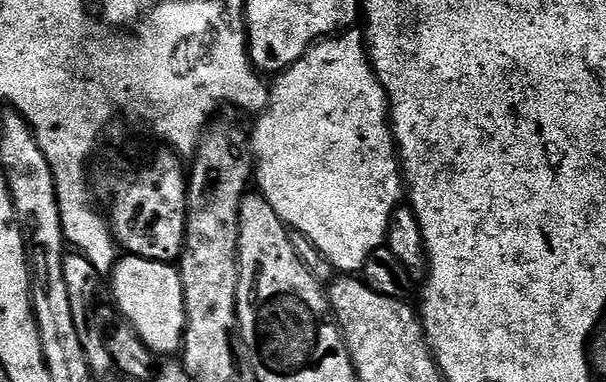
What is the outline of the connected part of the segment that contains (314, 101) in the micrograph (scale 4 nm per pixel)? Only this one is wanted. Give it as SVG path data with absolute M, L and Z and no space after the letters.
M349 29L341 31L335 35L327 36L309 47L308 52L288 70L279 72L275 76L276 84L273 82L268 96L268 105L259 112L256 128L252 131L252 147L250 155L254 160L254 183L259 194L263 195L266 201L278 213L278 217L283 221L284 226L302 233L308 238L318 253L330 263L330 265L340 273L360 273L366 265L366 257L374 253L379 247L385 246L388 238L388 226L390 217L396 207L401 206L402 196L406 188L400 169L400 156L396 149L396 140L392 137L392 125L390 122L390 112L388 109L388 95L384 87L380 84L380 79L376 71L372 68L372 60L368 57L366 46L366 36L363 30Z

